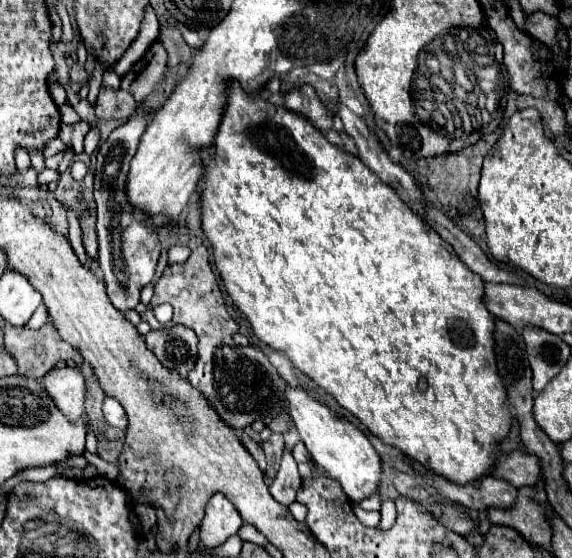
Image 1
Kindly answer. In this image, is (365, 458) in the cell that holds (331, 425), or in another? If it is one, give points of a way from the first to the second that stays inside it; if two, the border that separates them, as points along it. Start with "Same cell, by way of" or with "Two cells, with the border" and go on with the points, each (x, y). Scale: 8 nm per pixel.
Same cell, by way of (342, 442)

